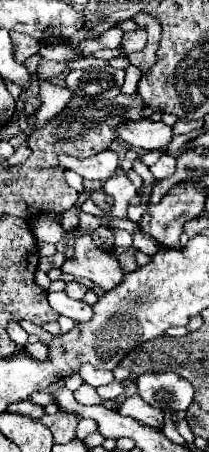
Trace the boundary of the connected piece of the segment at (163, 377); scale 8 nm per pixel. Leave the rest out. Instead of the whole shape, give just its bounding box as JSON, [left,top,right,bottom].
[137,373,193,409]

